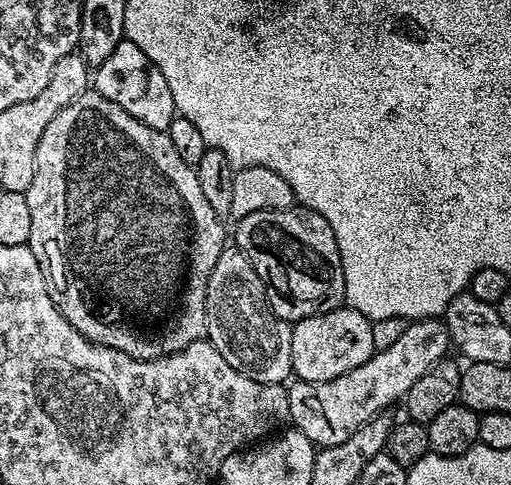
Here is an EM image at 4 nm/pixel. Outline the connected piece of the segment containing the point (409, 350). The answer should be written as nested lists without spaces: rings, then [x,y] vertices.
[[[441,318],[419,319],[411,322],[407,326],[406,332],[393,345],[388,345],[388,349],[383,351],[375,351],[368,361],[364,361],[364,365],[360,365],[340,377],[332,377],[332,381],[291,382],[288,387],[289,422],[300,433],[304,433],[304,437],[311,439],[315,448],[340,445],[344,441],[348,441],[348,437],[352,437],[352,433],[356,433],[356,429],[360,429],[370,419],[374,419],[390,409],[386,407],[392,406],[397,399],[398,402],[405,400],[408,389],[412,389],[412,385],[416,385],[416,381],[420,377],[424,377],[424,373],[428,369],[447,358],[449,351],[446,350],[451,350],[451,347],[450,331]]]

